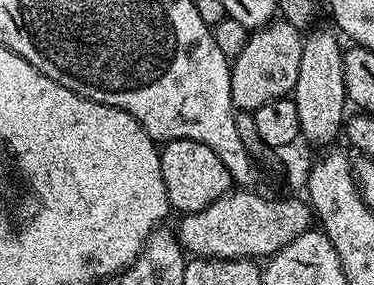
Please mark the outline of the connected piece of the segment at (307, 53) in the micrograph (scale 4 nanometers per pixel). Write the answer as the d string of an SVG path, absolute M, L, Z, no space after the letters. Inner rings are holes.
M315 28L303 39L301 48L301 69L297 72L297 84L293 97L297 104L299 132L315 146L326 147L335 137L340 137L345 126L345 115L349 110L347 89L343 79L343 51L339 46L340 35L334 29Z

